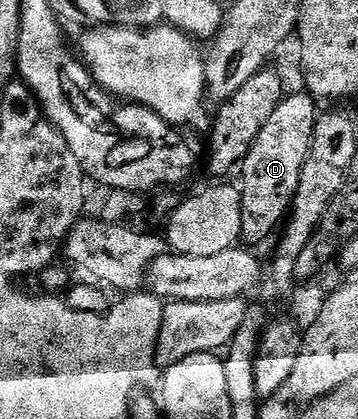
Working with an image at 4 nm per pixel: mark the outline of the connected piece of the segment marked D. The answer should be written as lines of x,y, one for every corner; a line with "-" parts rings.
307,92
291,94
281,98
274,112
270,112
270,120
266,120
258,132
242,163
244,186
240,196
240,238
243,241
260,242
276,225
277,229
285,221
292,197
296,195
300,173
314,136
318,102

